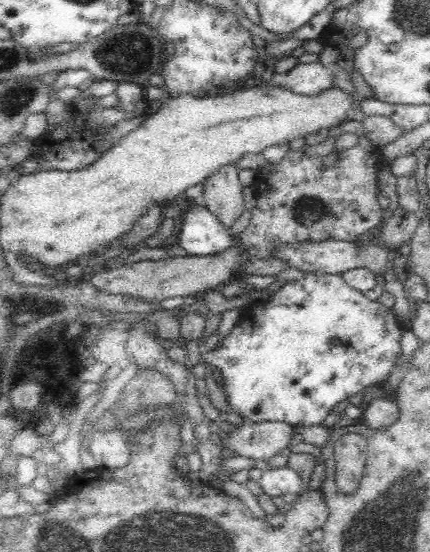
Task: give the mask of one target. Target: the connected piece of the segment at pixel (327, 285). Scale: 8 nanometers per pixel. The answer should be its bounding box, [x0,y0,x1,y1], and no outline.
[202,272,401,425]

